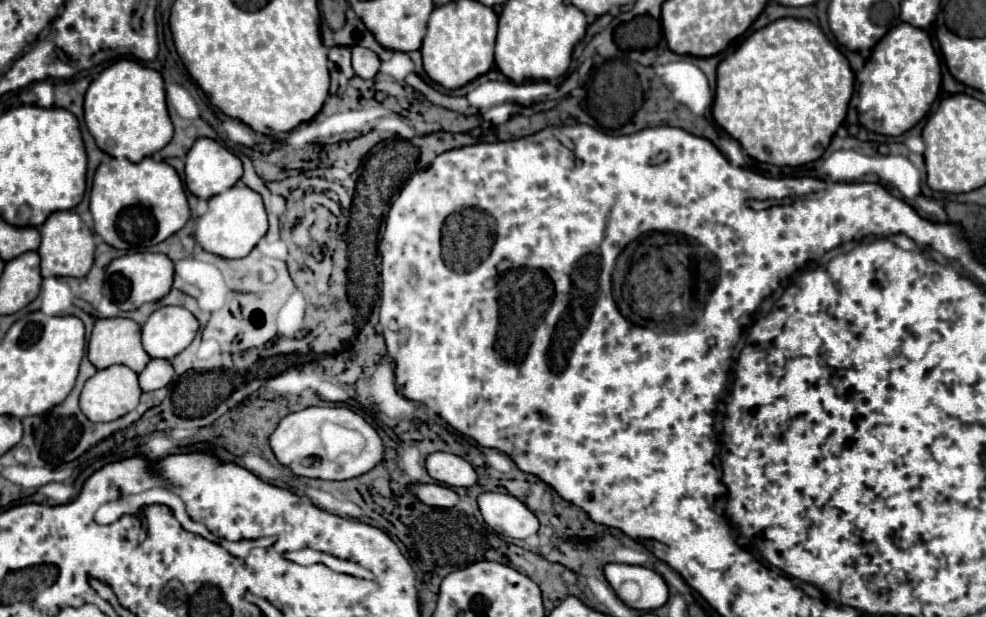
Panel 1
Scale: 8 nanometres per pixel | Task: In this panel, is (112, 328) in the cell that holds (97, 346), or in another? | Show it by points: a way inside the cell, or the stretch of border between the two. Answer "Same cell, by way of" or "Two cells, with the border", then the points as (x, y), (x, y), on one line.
Same cell, by way of (105, 333)

